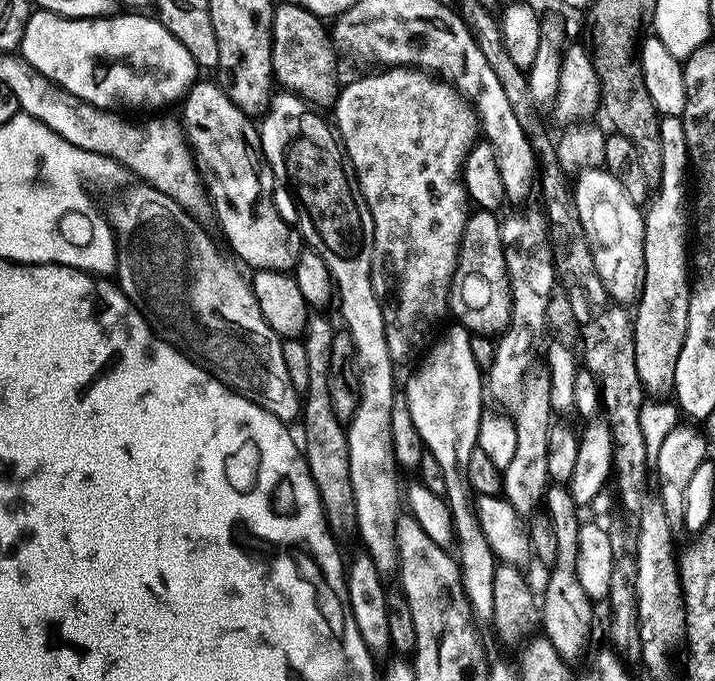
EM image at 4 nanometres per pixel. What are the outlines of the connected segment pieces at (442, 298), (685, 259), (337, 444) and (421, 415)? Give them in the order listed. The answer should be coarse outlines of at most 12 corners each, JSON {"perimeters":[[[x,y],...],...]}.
{"perimeters":[[[388,66],[334,128],[393,362],[450,312],[476,109]],[[660,121],[660,193],[644,212],[631,321],[649,397],[673,391],[686,338],[684,122]],[[308,317],[302,451],[333,536],[356,527],[345,425],[330,402],[334,327]],[[457,322],[415,365],[402,396],[446,478],[470,508],[462,465],[476,447],[486,384]]]}

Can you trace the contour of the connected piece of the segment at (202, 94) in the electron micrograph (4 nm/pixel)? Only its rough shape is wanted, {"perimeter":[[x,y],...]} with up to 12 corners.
{"perimeter":[[219,83],[182,123],[233,254],[291,273],[302,237],[276,209],[260,129]]}

